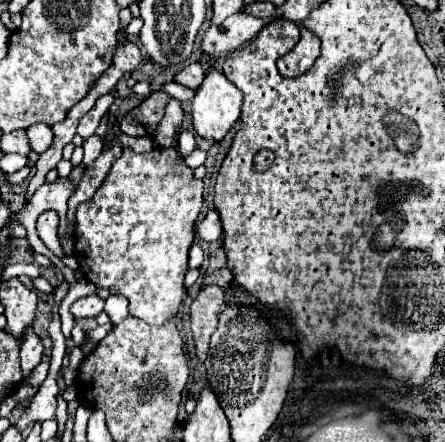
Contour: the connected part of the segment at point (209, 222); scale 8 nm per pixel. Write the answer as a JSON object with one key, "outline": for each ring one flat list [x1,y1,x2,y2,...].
{"outline":[[210,210,204,220,196,226,196,234,202,242,214,242,220,240,222,236,222,224,220,224,220,216,216,210]]}

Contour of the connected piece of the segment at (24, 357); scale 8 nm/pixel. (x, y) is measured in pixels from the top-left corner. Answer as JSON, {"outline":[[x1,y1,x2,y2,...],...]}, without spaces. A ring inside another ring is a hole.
{"outline":[[28,326,24,336,22,336,22,340,20,340,20,362,22,362,24,378,30,376,32,368,40,364,42,352,44,352,44,346,42,346,40,336,34,332,32,326]]}

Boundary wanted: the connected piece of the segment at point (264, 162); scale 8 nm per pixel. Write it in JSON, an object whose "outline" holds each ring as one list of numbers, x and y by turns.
{"outline":[[263,149,254,157,254,168,258,171,267,169,274,161,275,155,272,151]]}

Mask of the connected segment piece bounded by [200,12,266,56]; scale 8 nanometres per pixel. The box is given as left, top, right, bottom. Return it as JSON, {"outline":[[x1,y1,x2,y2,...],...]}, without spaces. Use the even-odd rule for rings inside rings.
{"outline":[[238,12,226,18,226,22,222,22,220,26,210,26,200,42,200,50,206,56,234,52,240,46,244,46,250,38,254,38,254,34,258,34,262,26,266,26,266,22]]}

